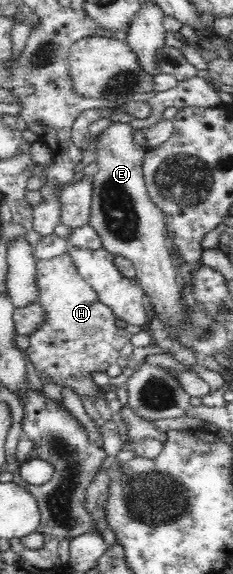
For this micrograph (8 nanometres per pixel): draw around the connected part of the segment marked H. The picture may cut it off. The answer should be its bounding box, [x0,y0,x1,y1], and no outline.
[27,251,132,398]

